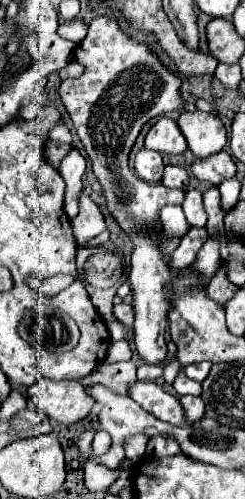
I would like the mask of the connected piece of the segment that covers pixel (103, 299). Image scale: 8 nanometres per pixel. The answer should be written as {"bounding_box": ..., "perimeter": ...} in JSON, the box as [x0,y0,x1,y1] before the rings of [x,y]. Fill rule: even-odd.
{"bounding_box":[87,274,127,322],"perimeter":[[[123,274],[119,279],[117,284],[107,289],[98,289],[93,286],[87,286],[87,292],[97,308],[97,312],[103,316],[105,322],[117,322],[117,318],[113,318],[113,299],[115,297],[115,292],[117,292],[118,287],[126,281],[127,276]]]}

